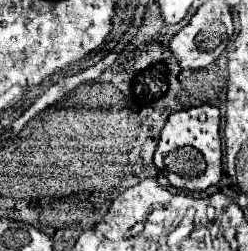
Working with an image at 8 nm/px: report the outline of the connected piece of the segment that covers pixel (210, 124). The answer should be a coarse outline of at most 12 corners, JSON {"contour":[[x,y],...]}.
{"contour":[[218,107],[172,113],[154,165],[176,189],[222,177]]}

